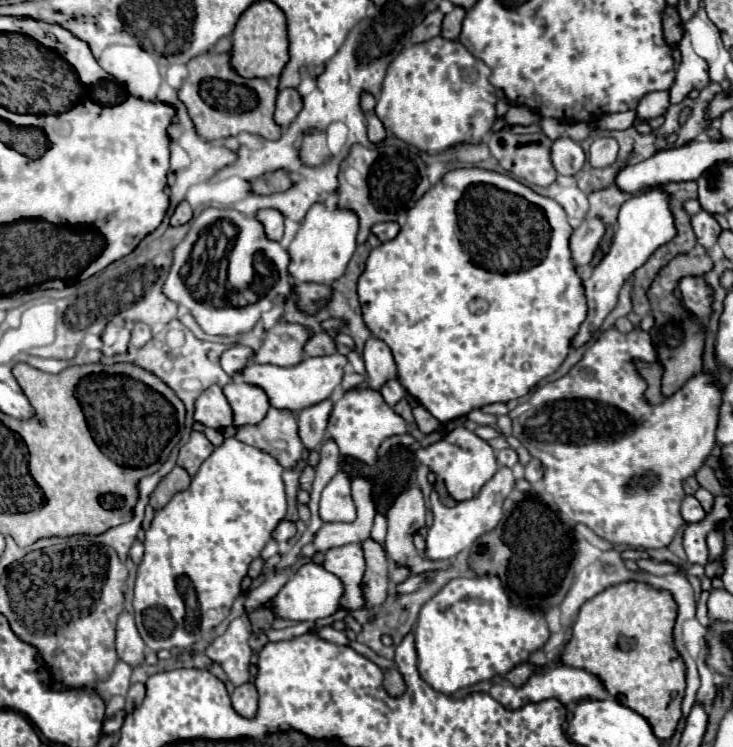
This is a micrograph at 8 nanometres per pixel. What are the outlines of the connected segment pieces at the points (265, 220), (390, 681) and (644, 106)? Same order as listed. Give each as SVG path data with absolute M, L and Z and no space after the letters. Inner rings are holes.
M260 210L256 214L256 220L264 226L266 236L270 236L270 240L280 242L284 236L284 216L276 210Z
M388 668L384 670L384 688L390 696L402 696L404 690L406 690L406 684L404 684L404 678L402 674L398 672L398 668Z
M650 92L646 94L638 108L636 108L636 116L640 120L650 120L650 118L658 118L662 116L670 106L670 100L668 100L668 92Z

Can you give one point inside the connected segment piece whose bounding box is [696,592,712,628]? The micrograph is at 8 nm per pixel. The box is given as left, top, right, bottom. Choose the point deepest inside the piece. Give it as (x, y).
(702, 614)

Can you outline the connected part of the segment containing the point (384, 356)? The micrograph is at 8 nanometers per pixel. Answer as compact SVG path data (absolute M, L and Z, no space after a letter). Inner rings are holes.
M370 336L364 352L362 352L364 364L366 364L366 374L370 378L370 388L380 390L380 386L386 380L396 378L396 364L392 358L392 352L386 342L378 340L376 336Z

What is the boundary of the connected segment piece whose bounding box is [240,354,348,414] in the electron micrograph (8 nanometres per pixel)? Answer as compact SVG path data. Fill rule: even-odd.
M332 354L332 356L320 356L320 358L304 358L296 366L280 368L274 364L256 364L252 362L248 368L242 370L242 380L248 384L254 384L262 388L268 396L268 402L272 408L278 410L290 410L290 412L300 412L304 408L310 408L334 392L334 388L342 382L342 370L346 366L346 358L342 354Z

